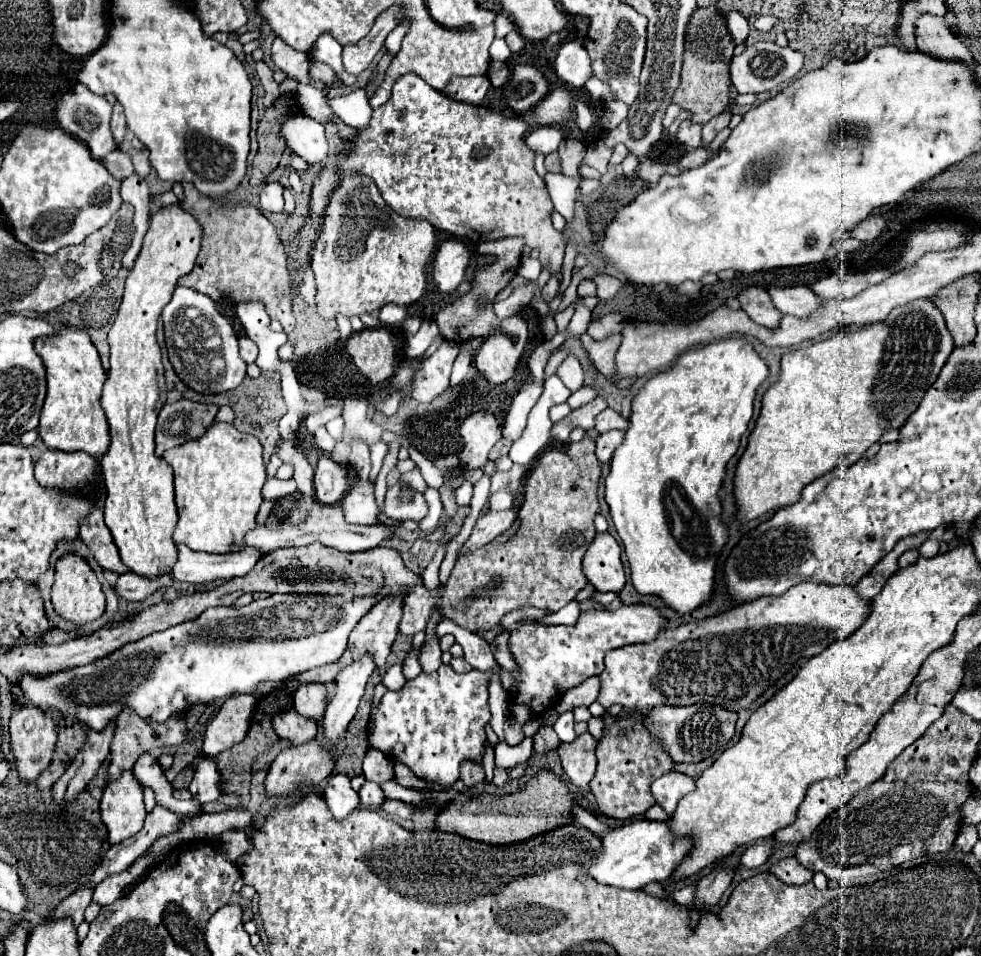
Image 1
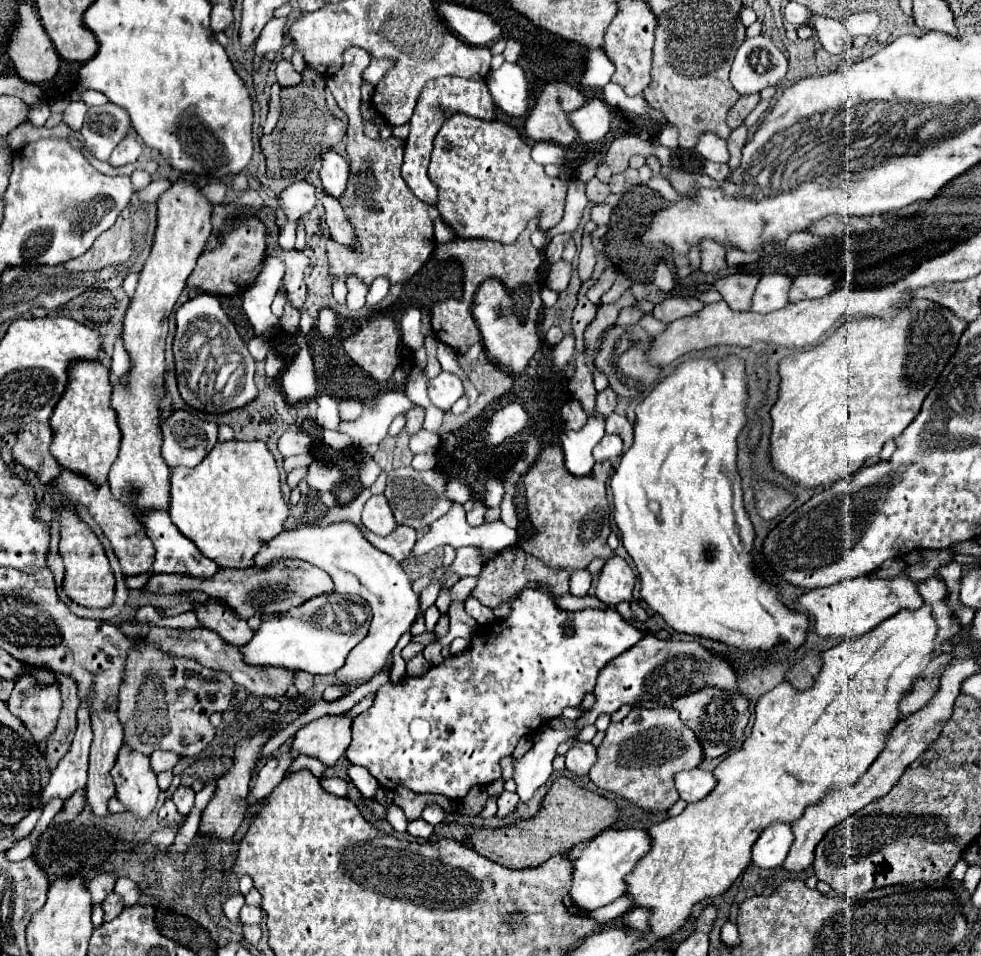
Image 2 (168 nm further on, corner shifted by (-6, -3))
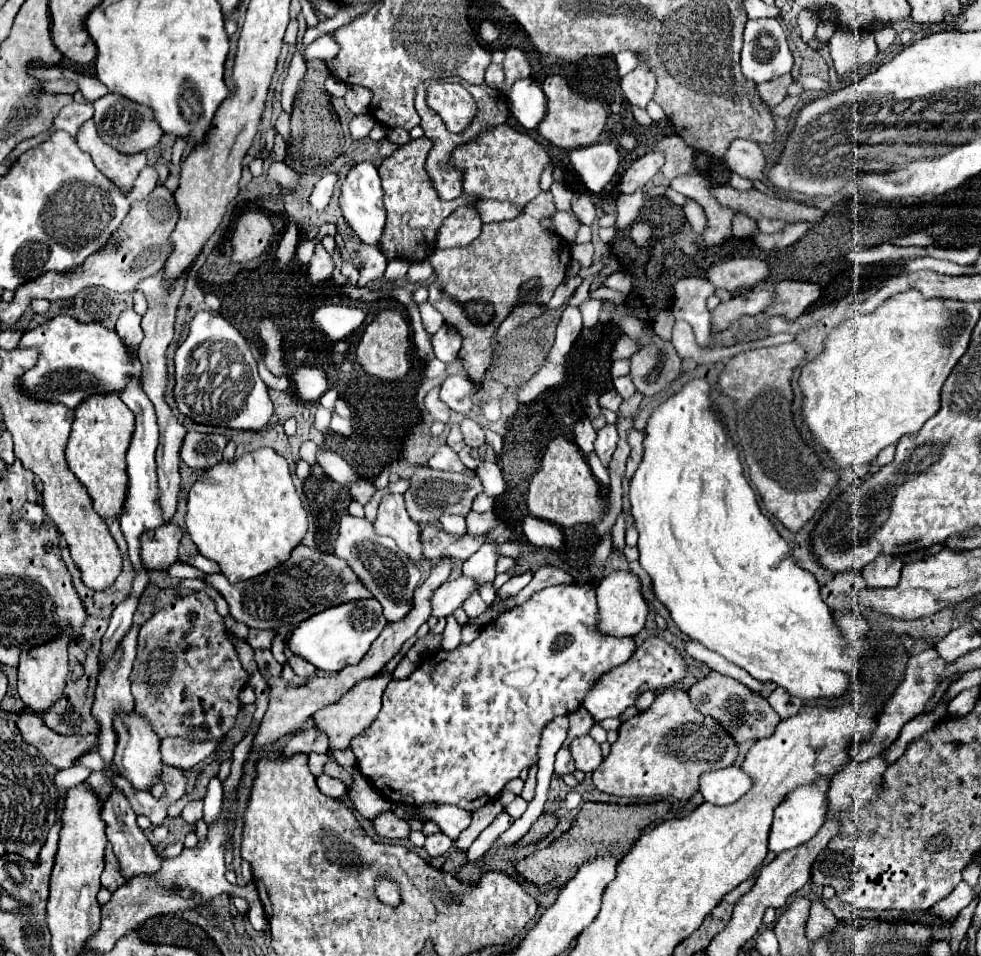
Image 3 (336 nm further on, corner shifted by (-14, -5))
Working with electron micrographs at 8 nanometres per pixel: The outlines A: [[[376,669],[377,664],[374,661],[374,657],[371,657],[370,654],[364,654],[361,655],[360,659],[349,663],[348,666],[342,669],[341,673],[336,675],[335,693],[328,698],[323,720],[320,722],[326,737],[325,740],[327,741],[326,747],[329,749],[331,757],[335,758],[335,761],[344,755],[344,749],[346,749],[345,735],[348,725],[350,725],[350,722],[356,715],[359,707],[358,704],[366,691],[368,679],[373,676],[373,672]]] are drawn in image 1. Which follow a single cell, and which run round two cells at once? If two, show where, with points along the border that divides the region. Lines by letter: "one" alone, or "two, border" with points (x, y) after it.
A: one

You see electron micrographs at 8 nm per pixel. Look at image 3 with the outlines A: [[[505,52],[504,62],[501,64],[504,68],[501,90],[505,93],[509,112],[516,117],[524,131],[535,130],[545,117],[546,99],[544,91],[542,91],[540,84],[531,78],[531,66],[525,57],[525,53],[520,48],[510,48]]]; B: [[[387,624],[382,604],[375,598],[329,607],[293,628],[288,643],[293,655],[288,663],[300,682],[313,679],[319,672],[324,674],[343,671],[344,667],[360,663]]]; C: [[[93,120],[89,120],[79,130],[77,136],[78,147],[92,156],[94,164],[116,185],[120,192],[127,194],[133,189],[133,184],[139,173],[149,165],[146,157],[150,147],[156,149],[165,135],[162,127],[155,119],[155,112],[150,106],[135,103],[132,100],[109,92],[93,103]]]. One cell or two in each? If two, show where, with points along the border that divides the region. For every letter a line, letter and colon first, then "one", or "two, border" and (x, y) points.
A: two, border (530, 78), (516, 80), (511, 85), (507, 94)
B: two, border (293, 655), (302, 656), (308, 660), (318, 672)
C: two, border (93, 120), (94, 128), (99, 138), (120, 153), (133, 154), (141, 151), (148, 153)

